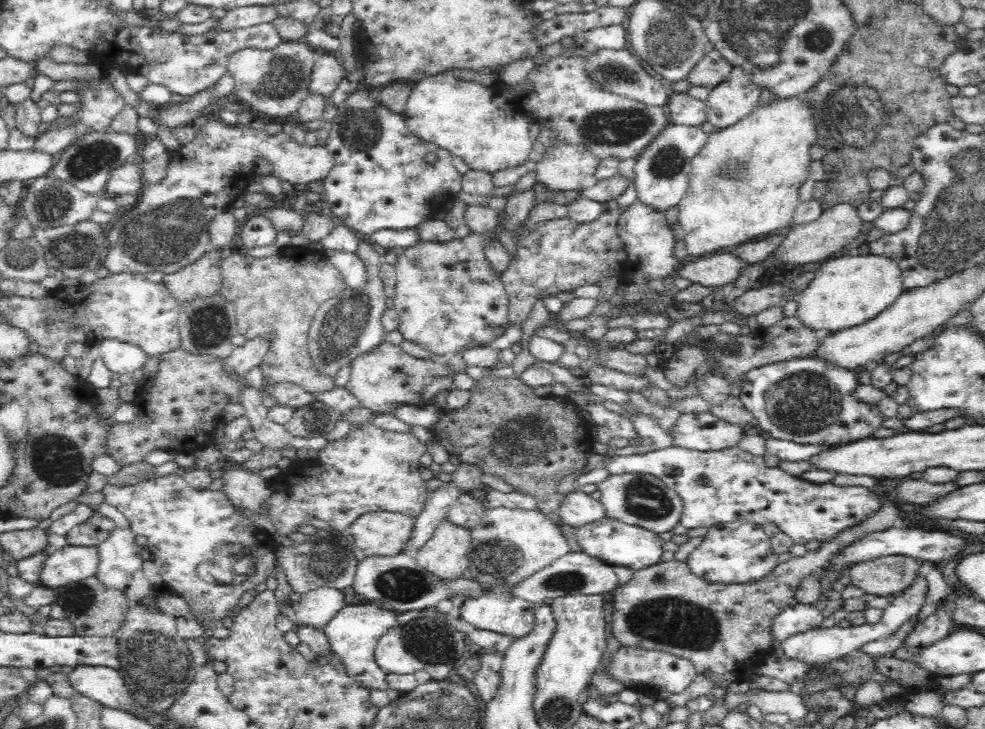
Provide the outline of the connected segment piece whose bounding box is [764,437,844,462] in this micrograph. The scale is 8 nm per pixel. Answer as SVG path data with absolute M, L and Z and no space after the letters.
M766 438L766 456L775 455L780 461L800 462L806 461L815 454L822 453L823 449L840 448L844 444L816 446L815 444L798 444L791 440L778 440Z

